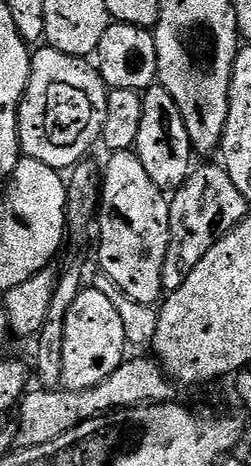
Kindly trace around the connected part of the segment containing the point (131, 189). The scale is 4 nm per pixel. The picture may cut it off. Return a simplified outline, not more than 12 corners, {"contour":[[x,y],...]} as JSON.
{"contour":[[135,152],[102,166],[100,266],[130,301],[165,293],[169,199]]}

